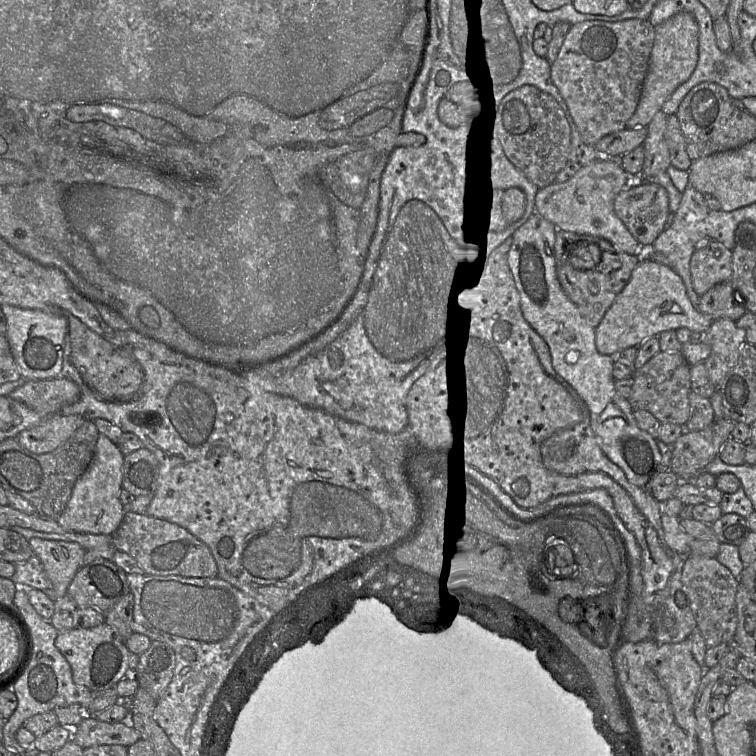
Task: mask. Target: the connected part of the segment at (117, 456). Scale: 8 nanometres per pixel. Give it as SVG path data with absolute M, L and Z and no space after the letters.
M99 433L96 450L86 471L76 481L71 497L57 522L66 532L112 535L120 526L125 507L119 499L124 455L118 445Z

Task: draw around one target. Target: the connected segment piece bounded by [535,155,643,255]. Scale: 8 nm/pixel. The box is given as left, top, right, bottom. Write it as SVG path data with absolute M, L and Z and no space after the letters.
M601 156L594 162L589 163L588 165L582 167L578 170L570 179L563 183L552 183L544 188L540 188L535 196L535 213L538 213L540 216L545 218L554 224L558 230L563 230L566 232L573 232L576 234L588 234L604 238L608 240L614 248L617 250L623 251L630 255L637 255L637 250L643 247L639 242L634 238L634 236L629 232L624 223L617 217L614 212L614 199L615 197L623 190L625 190L631 183L632 177L623 169L617 158Z

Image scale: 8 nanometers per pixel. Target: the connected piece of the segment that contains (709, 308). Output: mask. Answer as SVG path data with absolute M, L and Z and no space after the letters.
M731 281L717 284L700 296L698 310L713 320L728 318L734 322L747 311L744 297Z

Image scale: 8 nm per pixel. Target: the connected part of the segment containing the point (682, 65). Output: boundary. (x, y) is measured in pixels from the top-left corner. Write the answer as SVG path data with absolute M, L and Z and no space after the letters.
M677 13L656 27L655 40L640 100L634 114L626 124L628 129L647 127L676 89L689 80L697 65L698 46L699 27L691 13Z

